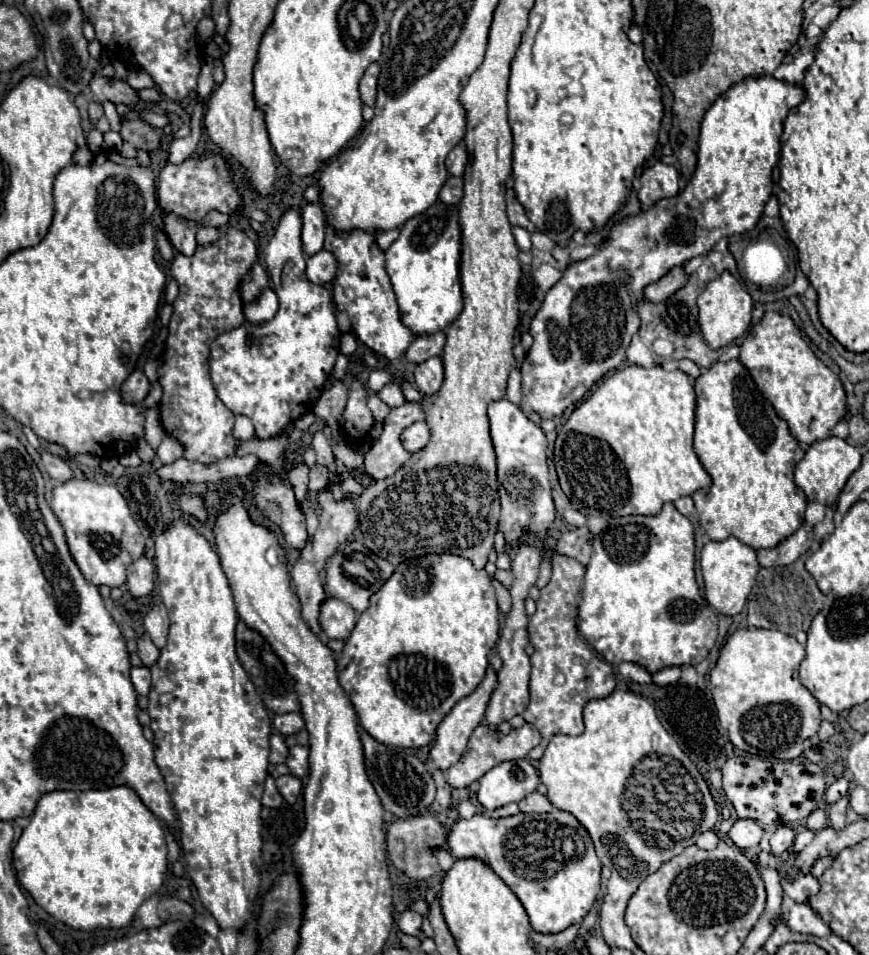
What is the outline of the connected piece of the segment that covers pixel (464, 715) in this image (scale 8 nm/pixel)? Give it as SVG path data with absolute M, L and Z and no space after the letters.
M488 667L486 679L478 685L478 689L476 689L472 695L468 695L468 697L464 697L462 701L458 701L458 703L454 705L454 709L452 709L452 711L444 717L444 721L438 725L438 729L436 729L436 739L434 739L432 747L430 747L430 761L434 763L436 769L446 771L450 765L454 765L454 763L460 759L460 755L464 753L464 749L466 749L466 745L468 745L468 739L470 739L472 731L484 721L486 705L488 705L488 701L490 701L490 693L494 691L494 685L498 685L498 675L496 675L496 671L494 671L492 667Z

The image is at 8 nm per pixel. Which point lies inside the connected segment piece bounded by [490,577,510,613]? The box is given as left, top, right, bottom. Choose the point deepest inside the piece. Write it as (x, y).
(502, 595)

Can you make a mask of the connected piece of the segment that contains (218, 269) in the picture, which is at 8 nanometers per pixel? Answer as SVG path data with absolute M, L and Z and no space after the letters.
M232 225L222 227L224 237L208 247L198 247L192 257L186 255L176 255L172 261L172 277L180 285L178 299L174 301L174 313L168 325L168 339L166 339L166 353L164 361L160 367L160 383L164 389L162 401L160 401L160 417L166 433L174 439L178 439L184 445L184 457L190 461L200 461L200 463L212 463L216 459L230 457L236 447L236 439L232 437L232 427L234 427L234 415L220 403L220 399L214 393L210 373L208 373L208 357L210 357L210 345L212 341L230 329L236 329L238 325L244 323L244 313L242 313L242 299L238 293L240 277L248 273L252 263L256 261L256 245L238 231Z

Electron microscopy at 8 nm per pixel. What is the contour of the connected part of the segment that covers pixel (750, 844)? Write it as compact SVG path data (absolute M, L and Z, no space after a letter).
M740 819L734 823L734 827L730 829L728 835L740 849L754 849L754 847L758 847L758 843L762 839L764 829L752 819Z

